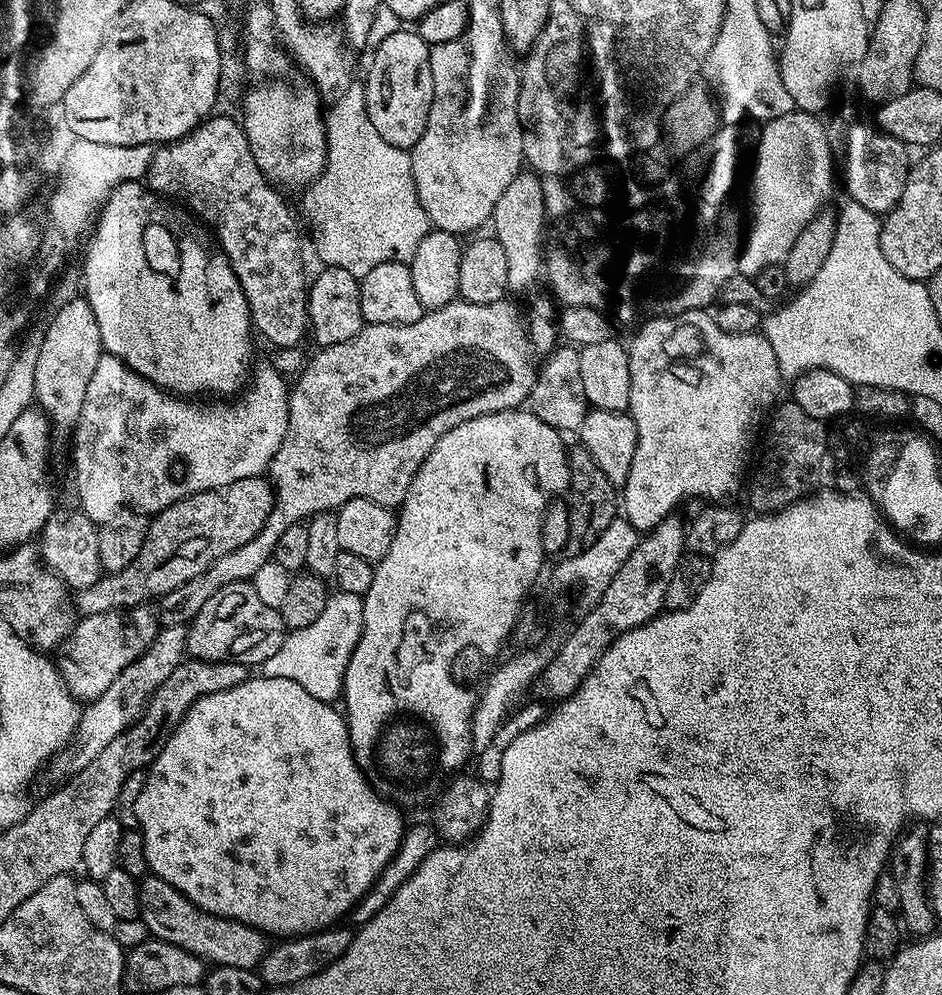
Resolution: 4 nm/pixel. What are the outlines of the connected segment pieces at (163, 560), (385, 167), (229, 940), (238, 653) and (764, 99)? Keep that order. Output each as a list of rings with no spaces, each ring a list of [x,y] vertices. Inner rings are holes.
[[[263,475],[185,496],[151,517],[142,550],[138,550],[138,558],[126,570],[105,575],[94,586],[75,593],[75,611],[80,616],[89,616],[131,610],[147,605],[155,596],[163,598],[168,592],[183,589],[186,582],[198,578],[218,558],[246,546],[246,542],[256,537],[270,518],[275,502],[275,491]]]
[[[356,82],[349,83],[348,91],[333,104],[336,105],[333,106],[332,113],[329,111],[326,116],[326,127],[328,130],[328,163],[326,171],[313,184],[308,185],[303,193],[303,196],[305,195],[304,208],[308,211],[308,216],[312,219],[313,226],[316,227],[316,252],[320,255],[321,260],[319,263],[330,268],[350,270],[350,274],[354,274],[359,278],[370,274],[370,270],[374,270],[374,266],[382,266],[382,262],[410,261],[418,248],[418,244],[430,231],[430,225],[426,210],[421,206],[420,199],[416,193],[411,155],[403,148],[390,146],[390,142],[386,142],[386,138],[382,138],[382,134],[378,134],[378,130],[374,130],[374,122],[370,122],[368,117],[365,85],[363,83],[356,84]]]
[[[151,874],[139,881],[140,915],[147,931],[157,940],[165,940],[190,954],[199,956],[209,965],[225,964],[255,969],[261,958],[269,950],[270,941],[265,933],[237,920],[227,920],[224,916],[215,916],[204,912],[191,904],[170,882]]]
[[[235,580],[222,586],[222,590],[218,590],[210,598],[206,598],[206,606],[202,606],[202,610],[198,610],[198,614],[190,622],[187,655],[209,662],[235,662],[249,666],[255,666],[255,664],[262,666],[267,659],[277,653],[284,642],[285,635],[286,629],[284,620],[280,617],[280,609],[266,606],[266,602],[258,598],[258,593],[254,591],[251,582]]]
[[[768,31],[764,34],[764,40],[732,40],[732,48],[724,48],[720,39],[715,38],[714,46],[702,65],[702,72],[715,90],[718,112],[725,125],[735,125],[746,117],[767,122],[795,111],[790,90],[786,89],[782,80],[774,44],[773,35]]]

